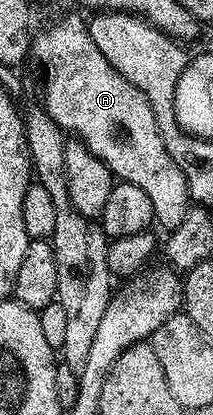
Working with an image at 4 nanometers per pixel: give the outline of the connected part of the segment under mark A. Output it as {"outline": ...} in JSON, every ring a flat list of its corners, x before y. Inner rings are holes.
{"outline":[[63,16,60,20,53,21,44,32,34,33,30,55,33,60,35,56,36,62,47,71,47,77,43,80,41,107,64,133,82,140,84,146,107,165,112,176,133,186,141,186,141,190,149,194,149,202,153,202,155,224,158,227,170,230,181,226,181,218,185,218,189,207,185,174,179,169,177,162,169,158,169,150,165,150,165,142,157,130,153,106,149,106,145,94,137,90,133,82,113,70,109,58,105,58,105,54,97,50,87,25,88,21,79,16]]}

